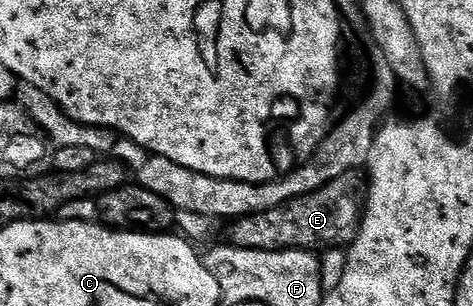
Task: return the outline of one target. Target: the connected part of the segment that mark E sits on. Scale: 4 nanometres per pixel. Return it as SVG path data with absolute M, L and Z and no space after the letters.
M350 170L329 180L317 192L297 196L269 212L257 212L230 223L226 241L246 250L309 250L322 252L350 247L363 220L368 179L359 170Z

